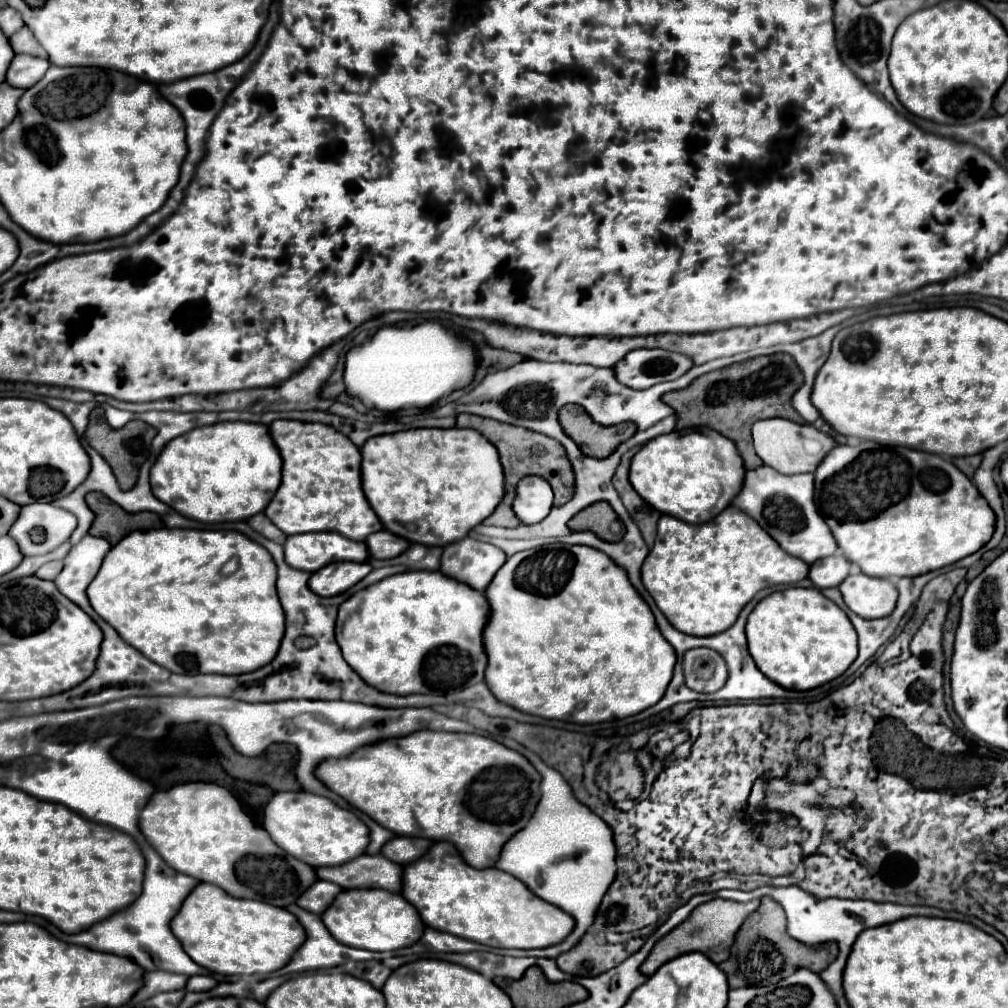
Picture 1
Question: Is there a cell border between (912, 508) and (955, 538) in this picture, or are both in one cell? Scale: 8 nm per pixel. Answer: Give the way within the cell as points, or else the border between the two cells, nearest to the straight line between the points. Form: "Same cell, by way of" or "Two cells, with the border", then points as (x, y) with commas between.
Same cell, by way of (919, 519), (933, 523)

